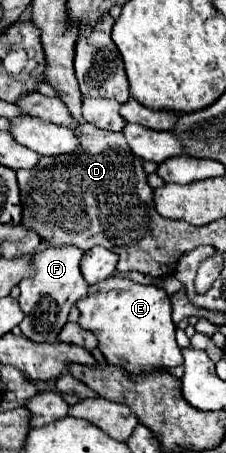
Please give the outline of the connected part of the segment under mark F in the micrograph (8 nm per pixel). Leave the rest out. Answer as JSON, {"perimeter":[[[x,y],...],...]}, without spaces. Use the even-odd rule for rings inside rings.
{"perimeter":[[[64,245],[64,247],[48,247],[32,255],[34,277],[26,277],[20,281],[20,307],[24,311],[24,321],[20,323],[22,333],[32,341],[48,341],[54,343],[60,329],[66,323],[70,307],[76,305],[80,297],[88,293],[88,283],[82,277],[80,261],[84,257],[84,249]]]}

